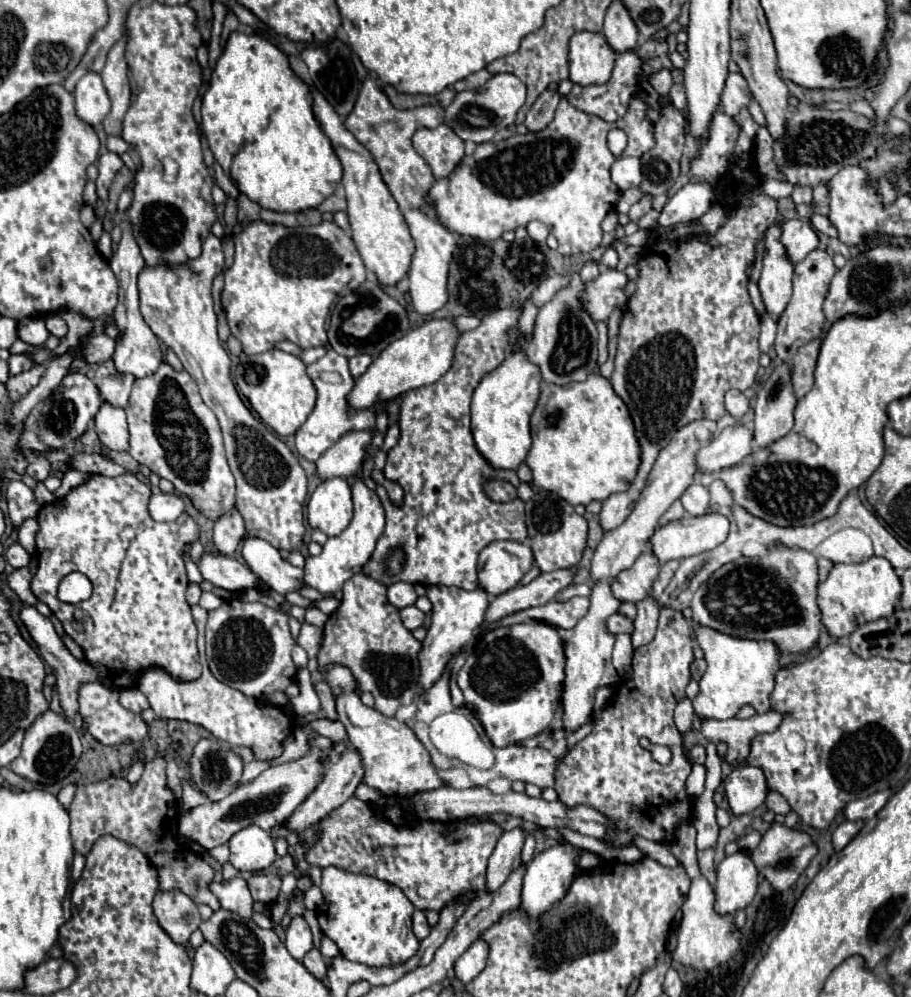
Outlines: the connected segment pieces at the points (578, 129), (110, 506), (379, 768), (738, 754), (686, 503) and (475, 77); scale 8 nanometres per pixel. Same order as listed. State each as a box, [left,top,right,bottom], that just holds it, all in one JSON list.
[[427,96,655,256],[31,474,201,688],[319,664,443,798],[681,710,783,764],[681,482,709,516],[453,68,491,92]]

